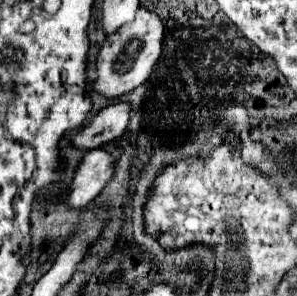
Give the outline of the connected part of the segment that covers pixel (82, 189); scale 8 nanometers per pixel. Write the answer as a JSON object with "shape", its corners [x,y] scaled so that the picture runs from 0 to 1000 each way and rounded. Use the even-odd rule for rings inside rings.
{"shape":[[[343,503],[296,510],[276,530],[269,557],[256,564],[256,584],[236,618],[236,645],[222,659],[222,686],[242,706],[276,706],[357,632],[377,591],[384,591],[377,524]]]}

